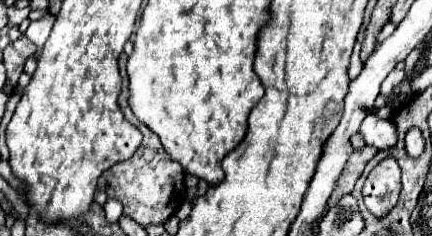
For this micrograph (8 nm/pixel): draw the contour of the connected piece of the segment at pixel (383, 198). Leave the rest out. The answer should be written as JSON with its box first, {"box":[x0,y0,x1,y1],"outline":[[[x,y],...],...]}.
{"box":[363,156,401,216],"outline":[[[387,156],[373,172],[369,174],[363,186],[363,198],[367,208],[377,216],[385,216],[399,198],[401,192],[401,168],[393,156]]]}

